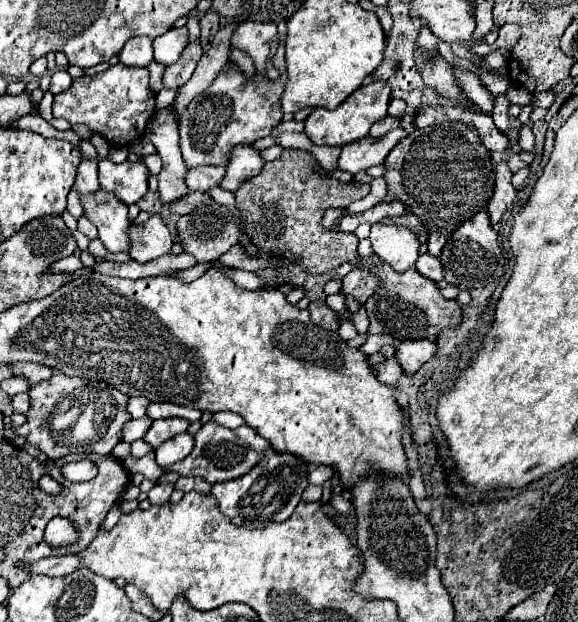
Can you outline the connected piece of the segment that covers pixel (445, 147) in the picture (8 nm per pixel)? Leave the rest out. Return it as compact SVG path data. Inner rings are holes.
M449 123L449 125L437 125L437 127L427 127L409 133L405 139L399 141L399 145L387 155L385 159L385 181L387 181L387 197L385 201L401 201L405 203L407 211L417 215L425 229L429 231L429 253L433 257L441 255L443 245L447 243L449 235L471 215L477 211L487 209L487 201L493 195L493 183L495 183L495 173L491 165L491 153L481 145L481 139L477 133L461 123Z

